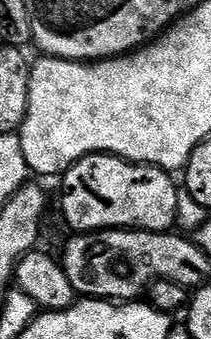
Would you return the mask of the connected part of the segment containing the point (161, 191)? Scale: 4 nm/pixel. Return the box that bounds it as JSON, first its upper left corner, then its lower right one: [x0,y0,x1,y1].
[62,153,181,233]

